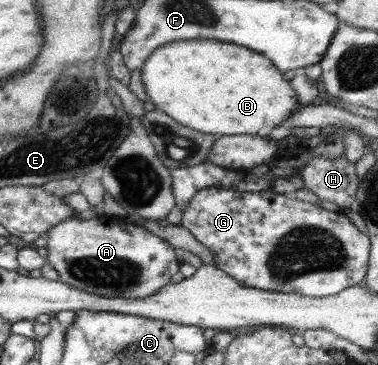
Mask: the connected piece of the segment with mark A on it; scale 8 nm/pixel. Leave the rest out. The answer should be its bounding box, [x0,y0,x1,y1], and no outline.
[44,213,181,298]

